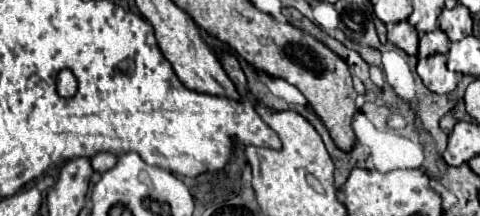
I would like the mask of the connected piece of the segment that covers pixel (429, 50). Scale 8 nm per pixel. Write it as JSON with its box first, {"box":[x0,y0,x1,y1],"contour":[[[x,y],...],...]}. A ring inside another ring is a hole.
{"box":[419,30,449,58],"contour":[[[433,30],[421,36],[419,40],[419,58],[429,56],[429,54],[447,54],[449,52],[449,38],[445,36],[443,30]]]}

